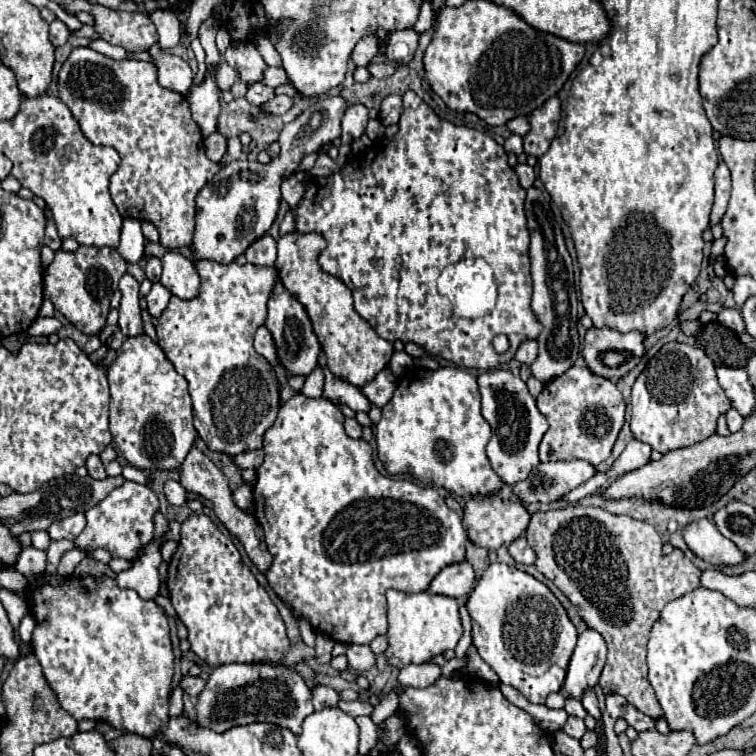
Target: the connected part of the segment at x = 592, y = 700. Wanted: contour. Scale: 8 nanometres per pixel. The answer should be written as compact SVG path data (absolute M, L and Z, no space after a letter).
M588 690L588 694L584 694L584 698L582 698L582 706L584 706L584 708L588 710L588 714L594 716L596 720L602 718L600 708L598 708L598 700L596 700L596 694L594 694L592 690Z

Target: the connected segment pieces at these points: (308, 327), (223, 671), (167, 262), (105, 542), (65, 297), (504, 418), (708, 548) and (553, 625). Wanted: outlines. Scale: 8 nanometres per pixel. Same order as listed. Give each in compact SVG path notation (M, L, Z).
M276 278L274 290L272 290L270 298L268 298L266 326L274 336L274 342L276 342L276 348L278 348L278 358L280 358L282 366L290 374L308 376L316 368L316 360L318 360L318 354L320 354L320 344L318 344L318 338L316 338L316 334L312 330L312 322L310 322L304 306L284 288L280 278Z
M224 664L210 674L206 688L198 696L196 722L216 732L252 722L272 722L298 736L304 718L312 712L312 692L294 670L278 664Z
M168 250L162 256L162 264L164 272L160 284L178 298L196 298L200 290L200 276L196 274L192 260L174 250Z
M124 482L120 488L114 488L100 504L86 510L86 528L84 532L74 540L78 548L100 548L112 550L114 558L126 558L134 560L134 556L140 552L142 546L146 546L154 538L154 514L158 510L158 498L146 484L136 482Z
M80 246L74 252L56 250L52 264L44 270L44 298L48 298L80 332L96 336L106 324L110 296L116 292L118 280L126 274L126 266L128 262L120 252L108 246Z
M488 370L478 374L478 390L482 396L482 416L492 428L486 456L502 482L516 484L540 464L538 444L548 430L548 422L538 412L536 402L526 388L526 382L508 370Z
M706 518L688 524L682 534L690 550L712 566L736 566L746 560L746 554L740 552L732 540L724 538L714 522Z
M496 562L482 574L466 606L472 616L474 646L502 684L516 688L534 704L544 704L550 692L562 688L578 634L550 588L516 566Z

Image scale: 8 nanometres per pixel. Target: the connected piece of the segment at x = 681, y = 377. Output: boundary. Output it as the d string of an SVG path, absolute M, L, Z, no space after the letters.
M668 342L650 358L632 386L630 430L634 438L666 454L712 436L718 418L730 408L732 402L720 388L714 362L704 350L682 342Z

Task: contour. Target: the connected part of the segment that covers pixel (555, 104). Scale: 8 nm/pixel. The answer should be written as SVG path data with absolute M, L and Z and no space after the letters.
M552 96L544 106L540 106L540 110L534 110L530 114L532 130L524 136L526 154L540 158L548 150L552 138L556 136L558 122L560 122L560 100L558 96Z

